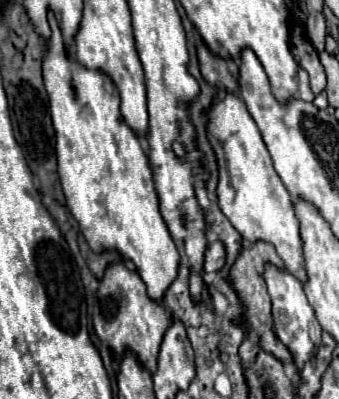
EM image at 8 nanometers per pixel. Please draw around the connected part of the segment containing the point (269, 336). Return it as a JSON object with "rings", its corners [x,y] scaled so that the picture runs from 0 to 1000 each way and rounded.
{"rings":[[[752,607],[729,622],[717,622],[717,632],[705,637],[699,657],[687,662],[681,672],[681,687],[676,687],[676,702],[681,712],[693,717],[705,747],[717,752],[723,762],[723,787],[729,787],[729,807],[735,807],[735,827],[746,837],[764,842],[764,862],[776,877],[799,882],[805,892],[817,892],[835,912],[858,912],[864,897],[858,897],[858,882],[847,877],[847,867],[835,867],[835,857],[823,857],[823,847],[811,847],[811,822],[805,822],[805,787],[799,787],[799,747],[794,747],[794,732],[788,732],[788,712],[782,712],[782,697],[776,697],[776,672],[782,662],[805,662],[817,667],[823,677],[835,677],[835,652],[817,642],[811,622],[788,607]]]}

